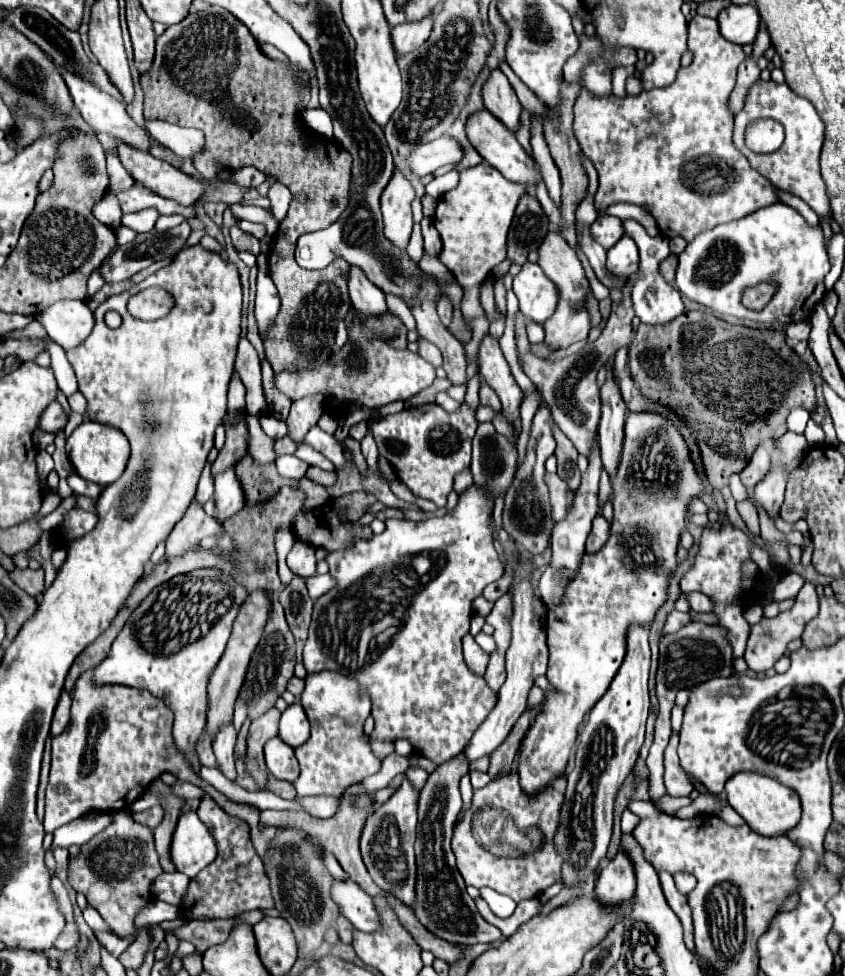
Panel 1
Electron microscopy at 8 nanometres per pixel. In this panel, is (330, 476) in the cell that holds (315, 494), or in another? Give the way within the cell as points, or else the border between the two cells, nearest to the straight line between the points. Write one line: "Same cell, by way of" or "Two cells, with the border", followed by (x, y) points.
Two cells, with the border (306, 476), (308, 479), (310, 479), (310, 481), (323, 485), (327, 488)

